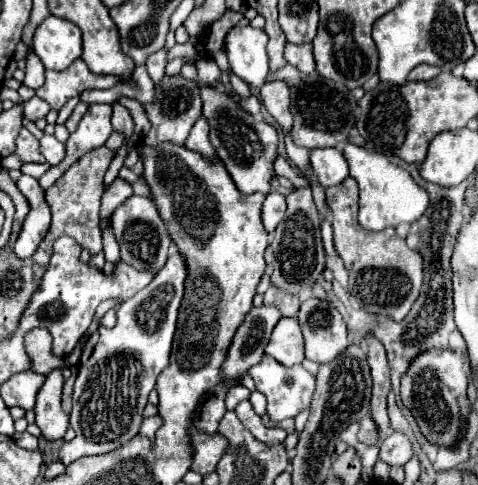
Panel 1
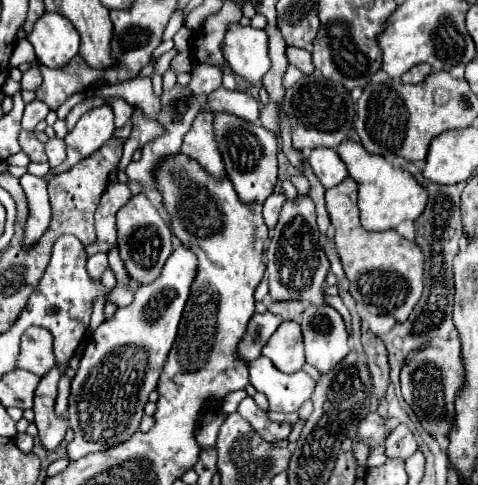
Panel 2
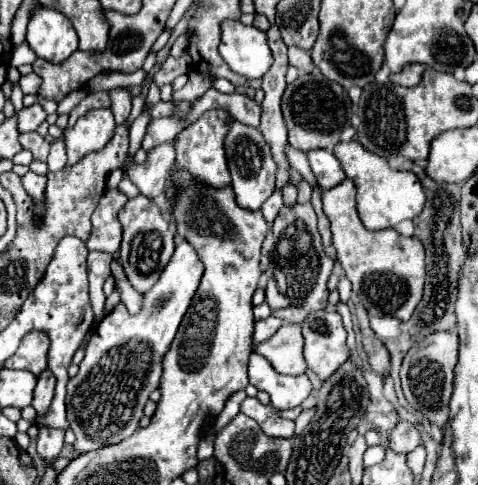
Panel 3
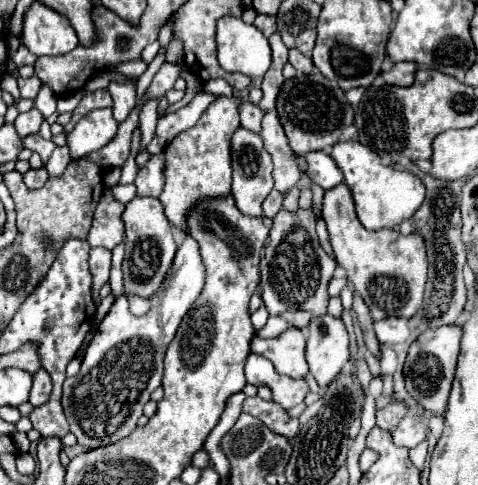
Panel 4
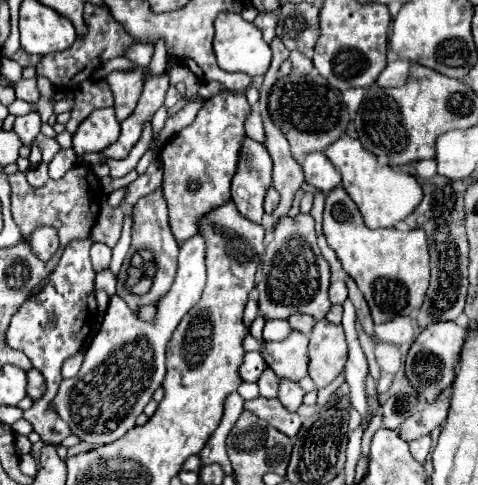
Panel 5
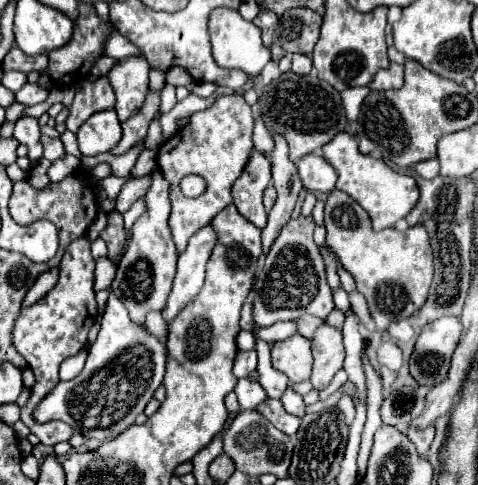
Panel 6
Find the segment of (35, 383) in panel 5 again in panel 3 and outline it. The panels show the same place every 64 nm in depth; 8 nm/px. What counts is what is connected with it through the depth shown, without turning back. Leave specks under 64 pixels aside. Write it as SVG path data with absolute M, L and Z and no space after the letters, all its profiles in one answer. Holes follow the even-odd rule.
M44 370L38 376L38 384L34 388L34 400L32 400L32 406L36 408L38 414L44 414L48 410L50 400L54 396L54 384L56 384L56 378L52 376L50 370Z

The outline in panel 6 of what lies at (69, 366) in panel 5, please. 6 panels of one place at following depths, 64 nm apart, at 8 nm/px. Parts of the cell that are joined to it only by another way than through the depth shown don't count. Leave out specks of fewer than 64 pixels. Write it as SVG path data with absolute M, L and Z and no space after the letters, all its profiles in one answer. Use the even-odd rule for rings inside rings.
M80 350L76 356L68 358L62 362L60 366L60 380L70 380L70 378L76 378L82 368L84 368L84 362L86 362L86 350Z

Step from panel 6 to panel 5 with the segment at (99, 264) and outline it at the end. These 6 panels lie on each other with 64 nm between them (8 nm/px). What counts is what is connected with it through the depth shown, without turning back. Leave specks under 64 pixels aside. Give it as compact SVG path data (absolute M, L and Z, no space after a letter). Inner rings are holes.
M110 268L96 274L95 290L106 290L108 296L111 297L114 294L114 286L116 286L116 276L112 274Z

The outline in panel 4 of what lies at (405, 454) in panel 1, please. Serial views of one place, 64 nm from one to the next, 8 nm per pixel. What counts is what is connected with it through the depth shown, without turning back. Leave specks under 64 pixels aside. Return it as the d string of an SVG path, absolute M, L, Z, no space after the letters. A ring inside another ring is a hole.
M424 410L412 412L410 418L406 416L406 418L398 424L396 432L392 434L392 436L394 436L394 442L396 442L398 446L406 446L406 448L416 446L418 442L422 442L422 440L426 438L426 434L428 434L428 424L430 424L432 418L442 418L442 416L436 416L436 414L424 412Z

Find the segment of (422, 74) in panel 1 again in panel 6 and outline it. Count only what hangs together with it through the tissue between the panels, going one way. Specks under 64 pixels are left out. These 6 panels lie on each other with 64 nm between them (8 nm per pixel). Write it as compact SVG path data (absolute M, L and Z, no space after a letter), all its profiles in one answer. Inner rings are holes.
M390 64L390 68L380 70L374 80L368 84L370 90L392 90L400 88L404 82L404 70L400 64Z

